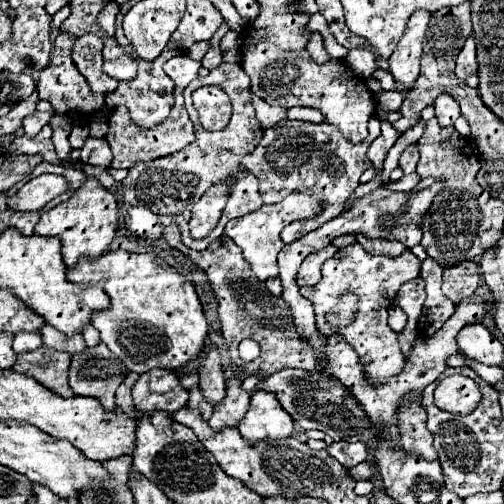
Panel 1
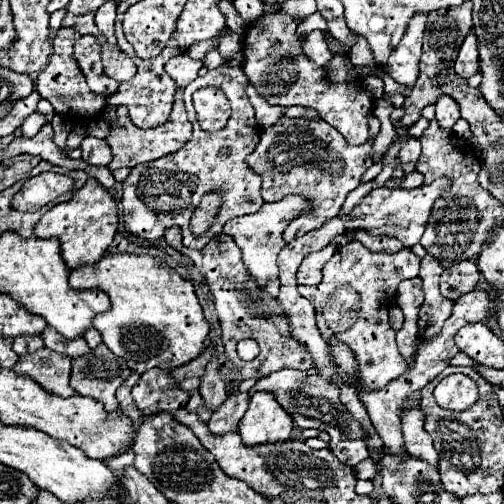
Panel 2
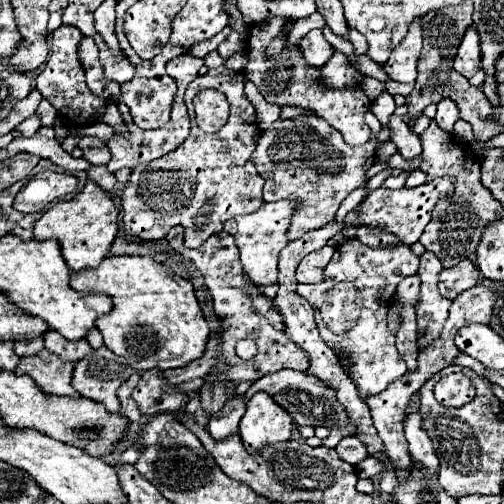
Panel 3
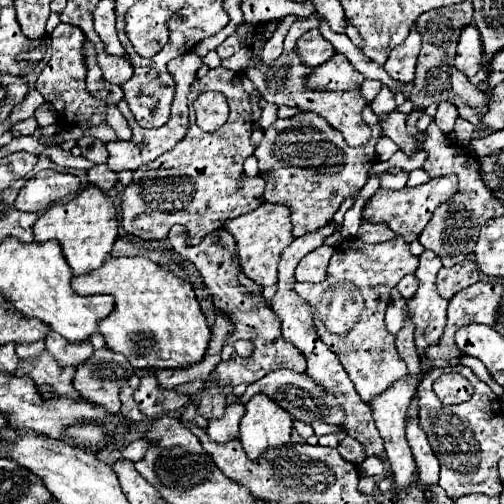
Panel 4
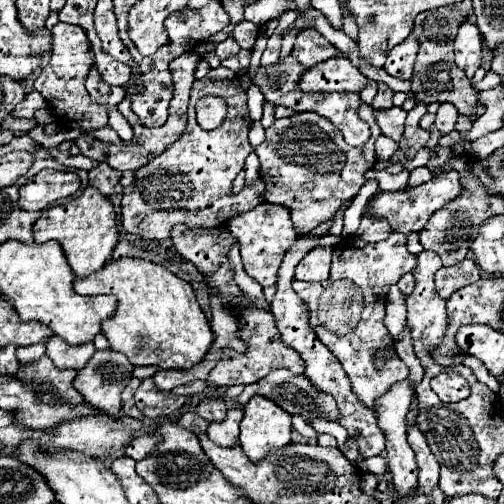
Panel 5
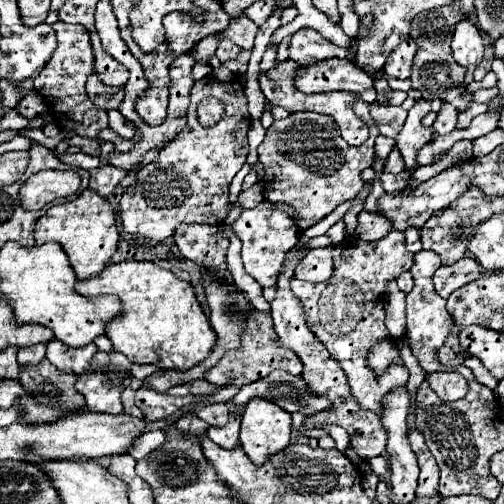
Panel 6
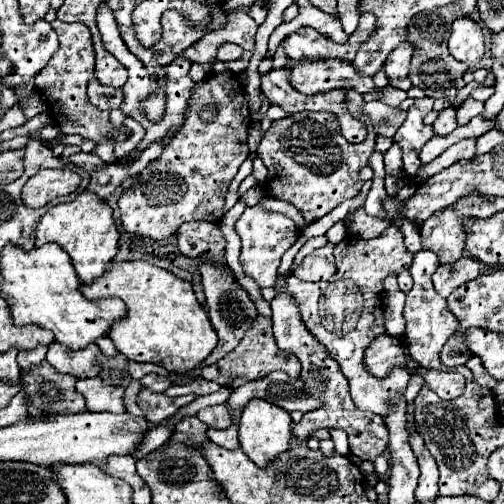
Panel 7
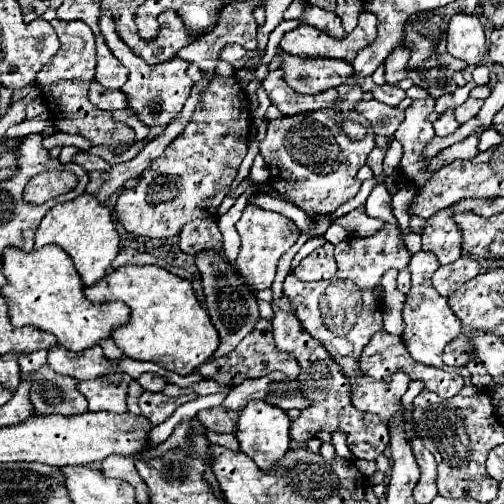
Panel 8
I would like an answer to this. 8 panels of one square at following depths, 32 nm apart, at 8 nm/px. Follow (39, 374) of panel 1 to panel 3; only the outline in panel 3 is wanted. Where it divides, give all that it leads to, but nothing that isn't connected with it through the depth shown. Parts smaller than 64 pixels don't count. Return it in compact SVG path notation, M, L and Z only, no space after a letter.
M46 348L20 358L16 366L16 374L28 374L46 394L56 396L78 396L78 392L70 386L74 364L60 360L56 354L48 352Z

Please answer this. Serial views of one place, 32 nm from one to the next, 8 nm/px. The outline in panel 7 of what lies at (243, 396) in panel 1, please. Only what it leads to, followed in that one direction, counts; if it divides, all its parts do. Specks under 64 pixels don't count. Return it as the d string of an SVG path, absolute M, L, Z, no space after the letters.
M232 420L232 424L226 428L226 430L214 430L214 428L208 428L208 438L222 446L222 448L228 448L228 450L236 450L239 448L238 440L239 421Z

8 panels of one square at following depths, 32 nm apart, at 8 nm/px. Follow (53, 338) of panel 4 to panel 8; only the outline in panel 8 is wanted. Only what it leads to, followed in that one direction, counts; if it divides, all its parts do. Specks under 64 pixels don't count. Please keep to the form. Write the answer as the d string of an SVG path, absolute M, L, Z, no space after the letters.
M60 344L48 350L48 364L58 372L76 380L92 380L110 370L110 360L96 344L84 352L70 352Z

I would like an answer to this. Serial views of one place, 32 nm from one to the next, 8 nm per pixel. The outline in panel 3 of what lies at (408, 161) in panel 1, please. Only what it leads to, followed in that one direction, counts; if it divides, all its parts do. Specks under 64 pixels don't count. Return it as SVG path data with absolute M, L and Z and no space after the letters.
M390 116L390 130L392 130L392 142L396 144L404 160L414 160L420 156L422 152L420 138L410 132L410 128L404 124L400 116Z

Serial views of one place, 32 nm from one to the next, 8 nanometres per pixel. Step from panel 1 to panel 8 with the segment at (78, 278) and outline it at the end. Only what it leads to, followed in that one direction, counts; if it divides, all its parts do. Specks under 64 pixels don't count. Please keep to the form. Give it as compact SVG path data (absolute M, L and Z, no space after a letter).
M124 264L116 270L112 270L110 274L106 274L98 284L86 286L84 296L90 302L122 300L130 308L130 320L112 332L112 340L124 352L124 356L128 356L132 360L154 362L154 364L160 364L162 368L166 368L170 372L176 372L180 376L188 376L200 364L204 364L214 354L214 350L218 348L218 342L220 342L218 332L212 326L206 310L198 304L194 290L192 290L192 284L188 280L182 280L182 278L170 274L164 268L150 266L150 264Z

